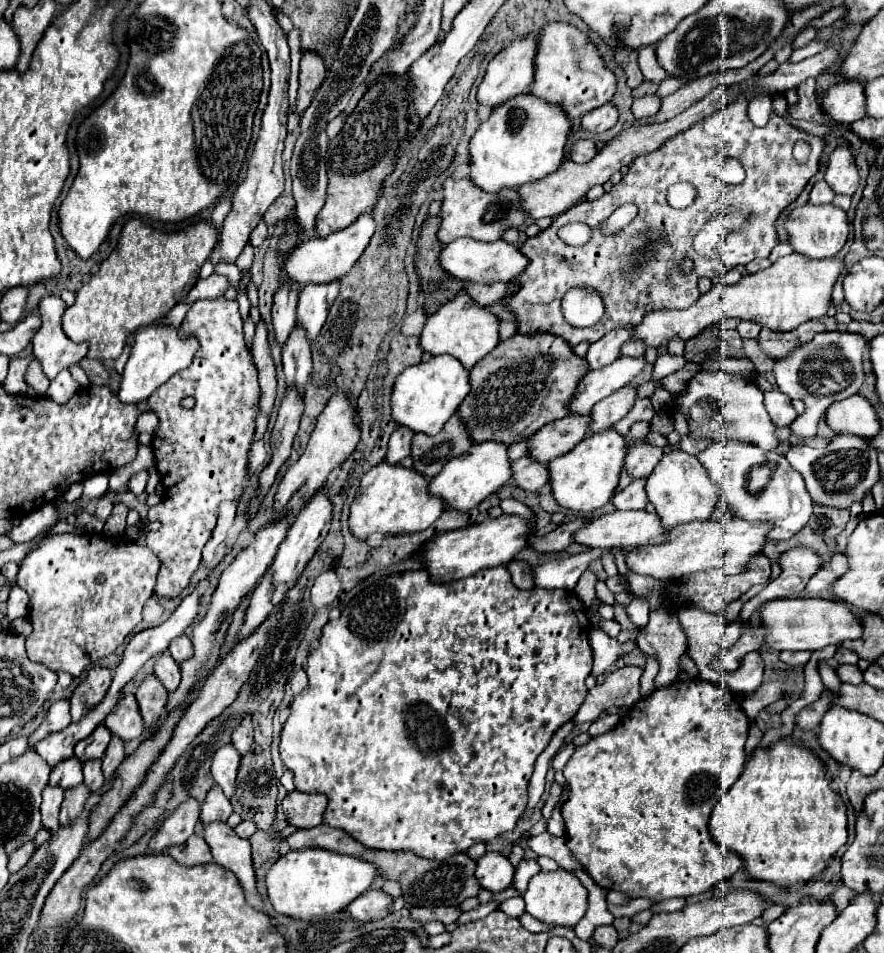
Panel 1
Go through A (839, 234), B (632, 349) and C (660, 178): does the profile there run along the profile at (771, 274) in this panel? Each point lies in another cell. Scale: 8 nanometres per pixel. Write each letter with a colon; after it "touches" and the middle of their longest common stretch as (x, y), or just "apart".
A: touches (813, 259)
B: touches (639, 341)
C: touches (668, 309)

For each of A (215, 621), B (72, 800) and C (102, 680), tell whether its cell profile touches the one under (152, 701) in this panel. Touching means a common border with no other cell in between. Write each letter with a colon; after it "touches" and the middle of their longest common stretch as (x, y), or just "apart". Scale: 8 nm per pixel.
A: touches (165, 703)
B: apart
C: apart

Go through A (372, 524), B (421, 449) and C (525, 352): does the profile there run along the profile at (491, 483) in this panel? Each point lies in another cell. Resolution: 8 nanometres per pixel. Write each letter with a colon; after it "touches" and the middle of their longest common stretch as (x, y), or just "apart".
A: touches (434, 496)
B: touches (450, 459)
C: touches (493, 441)

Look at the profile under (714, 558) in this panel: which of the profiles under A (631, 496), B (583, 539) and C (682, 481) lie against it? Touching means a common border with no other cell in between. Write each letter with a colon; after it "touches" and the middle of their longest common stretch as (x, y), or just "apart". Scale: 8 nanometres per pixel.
A: apart
B: touches (649, 544)
C: touches (687, 522)

